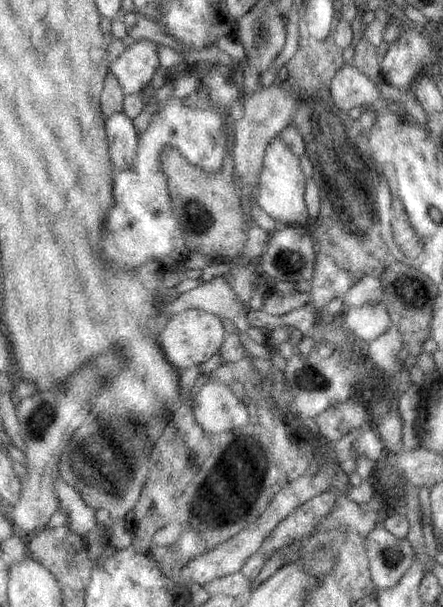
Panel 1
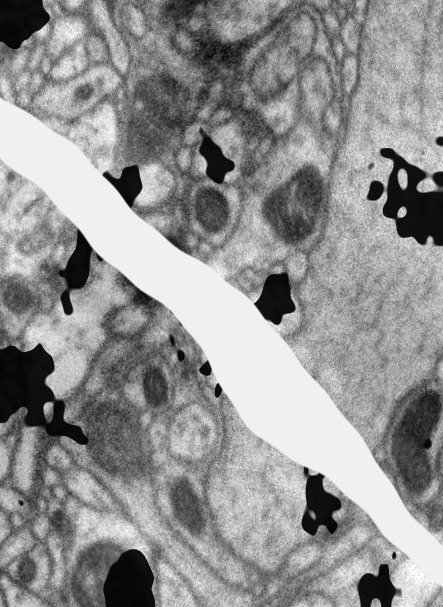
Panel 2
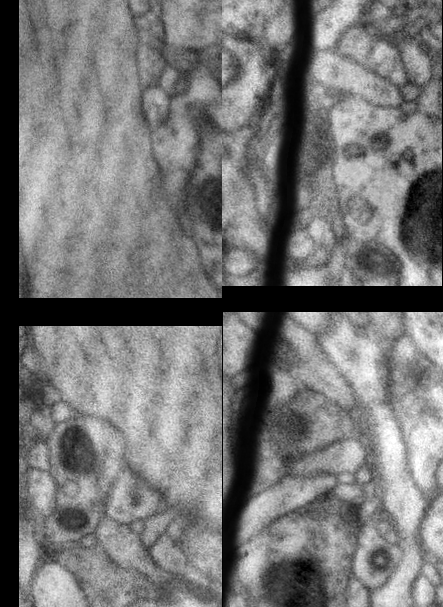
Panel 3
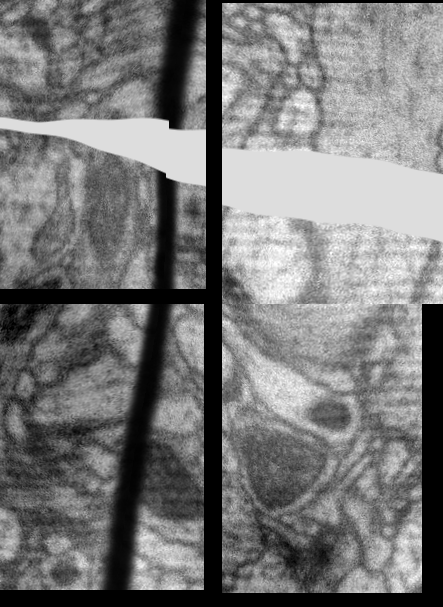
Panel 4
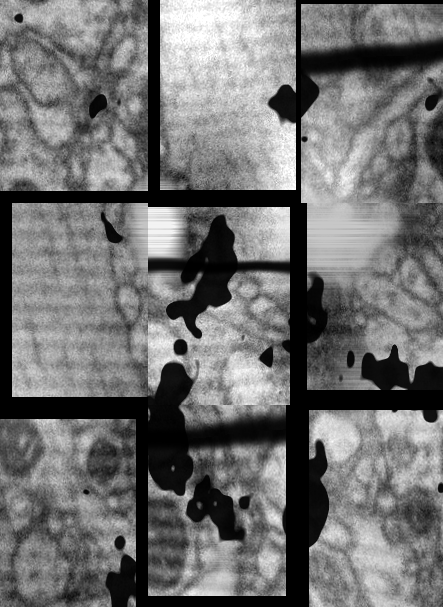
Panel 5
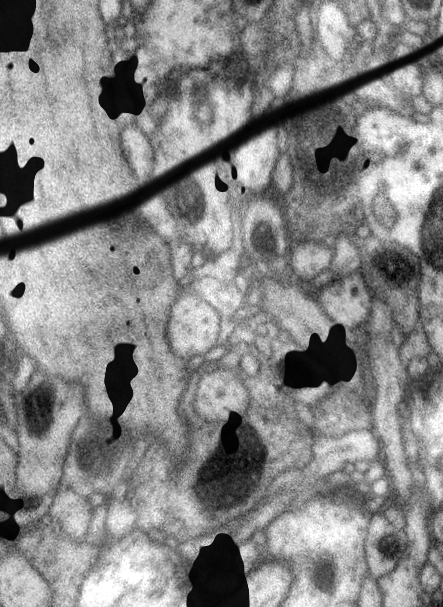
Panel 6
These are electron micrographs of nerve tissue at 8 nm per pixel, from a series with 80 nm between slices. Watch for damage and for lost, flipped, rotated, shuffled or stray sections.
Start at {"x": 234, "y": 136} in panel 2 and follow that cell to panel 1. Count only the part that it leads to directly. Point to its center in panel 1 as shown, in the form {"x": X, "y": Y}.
{"x": 283, "y": 187}

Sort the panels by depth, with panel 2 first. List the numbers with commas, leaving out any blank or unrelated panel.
2, 5, 3, 6, 1, 4

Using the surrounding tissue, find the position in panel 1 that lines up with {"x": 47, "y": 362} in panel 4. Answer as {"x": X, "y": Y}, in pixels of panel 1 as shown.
{"x": 382, "y": 339}

